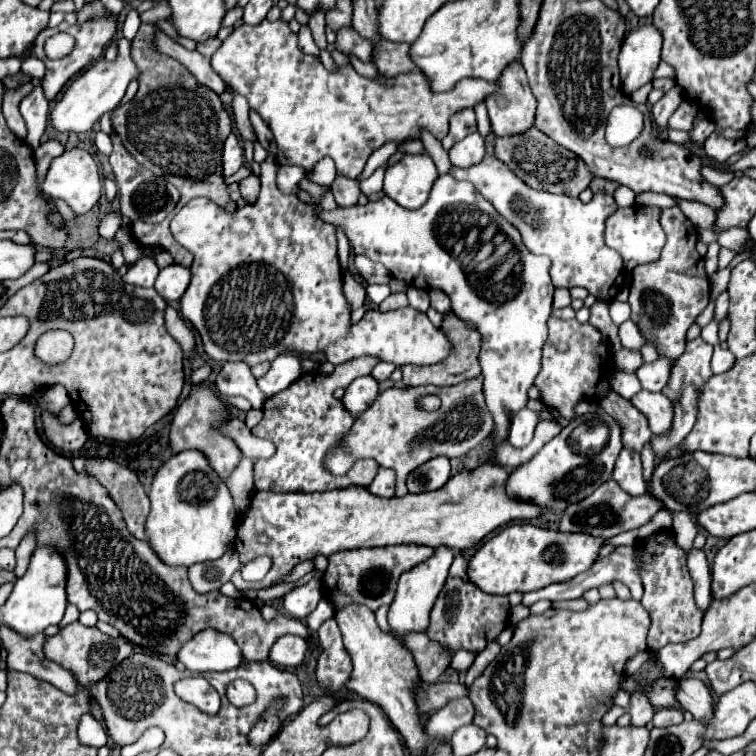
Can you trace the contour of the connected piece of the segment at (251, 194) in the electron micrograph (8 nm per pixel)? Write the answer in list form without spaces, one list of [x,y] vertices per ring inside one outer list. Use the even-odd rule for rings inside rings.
[[[251,174],[249,178],[241,180],[239,192],[241,192],[241,198],[243,198],[247,204],[253,204],[253,202],[257,200],[257,196],[259,196],[259,178],[257,178],[255,174]]]

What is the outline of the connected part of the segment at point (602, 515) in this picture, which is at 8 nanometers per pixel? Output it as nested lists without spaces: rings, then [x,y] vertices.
[[[607,480],[605,484],[601,484],[601,488],[597,488],[593,492],[593,496],[571,504],[567,508],[567,512],[561,516],[561,524],[559,530],[563,532],[585,532],[591,536],[601,536],[611,538],[617,536],[625,530],[635,530],[643,524],[647,524],[659,510],[661,510],[661,502],[649,494],[641,494],[641,496],[629,496],[625,490],[621,490],[621,486],[615,480]]]

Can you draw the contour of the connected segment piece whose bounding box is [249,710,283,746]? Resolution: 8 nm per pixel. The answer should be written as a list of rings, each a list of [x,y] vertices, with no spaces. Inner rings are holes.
[[[277,710],[267,712],[265,718],[261,718],[261,720],[257,722],[257,726],[249,732],[249,744],[253,744],[253,746],[263,746],[263,744],[267,744],[267,742],[279,732],[281,724],[283,724],[283,722],[277,718]]]

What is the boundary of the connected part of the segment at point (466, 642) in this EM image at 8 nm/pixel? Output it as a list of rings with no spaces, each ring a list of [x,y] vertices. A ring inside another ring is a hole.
[[[457,554],[457,558],[451,564],[447,582],[433,604],[431,622],[425,628],[429,640],[437,642],[443,650],[449,650],[451,654],[455,654],[457,650],[485,648],[485,644],[497,638],[509,622],[509,598],[481,592],[475,584],[467,580],[465,570],[467,570],[467,560],[461,554]]]

